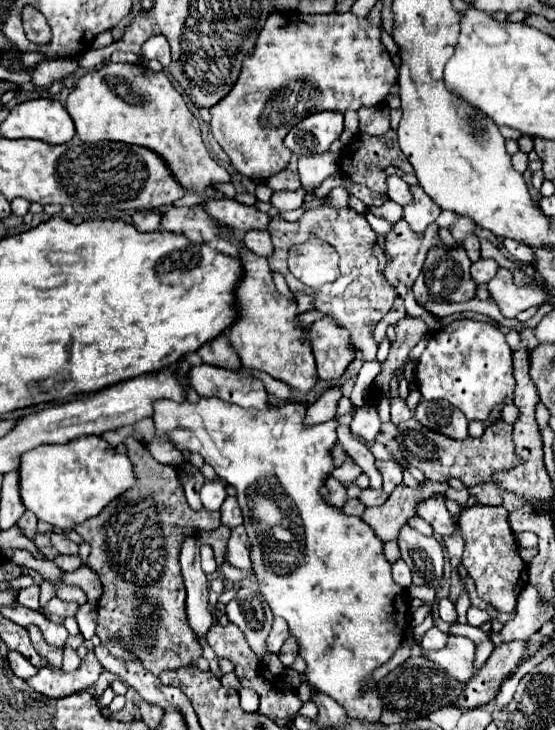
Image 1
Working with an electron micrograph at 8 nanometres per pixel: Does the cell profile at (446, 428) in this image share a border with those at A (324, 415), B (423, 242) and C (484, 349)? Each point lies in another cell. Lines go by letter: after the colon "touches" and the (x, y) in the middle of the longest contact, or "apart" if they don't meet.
A: apart
B: apart
C: touches (451, 404)

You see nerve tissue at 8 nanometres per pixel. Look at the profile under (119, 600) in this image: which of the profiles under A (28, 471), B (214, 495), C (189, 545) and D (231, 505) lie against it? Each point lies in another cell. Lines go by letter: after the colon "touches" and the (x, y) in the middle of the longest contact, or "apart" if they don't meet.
A: touches (117, 497)
B: touches (210, 510)
C: touches (185, 589)
D: touches (220, 517)

